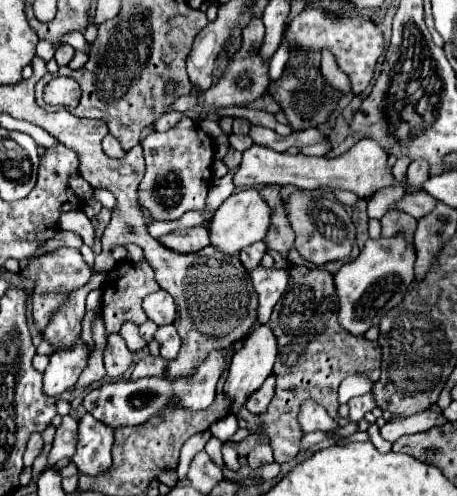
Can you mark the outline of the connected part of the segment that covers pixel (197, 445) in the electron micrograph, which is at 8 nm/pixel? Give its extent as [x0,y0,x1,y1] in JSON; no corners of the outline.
[176,431,210,479]

